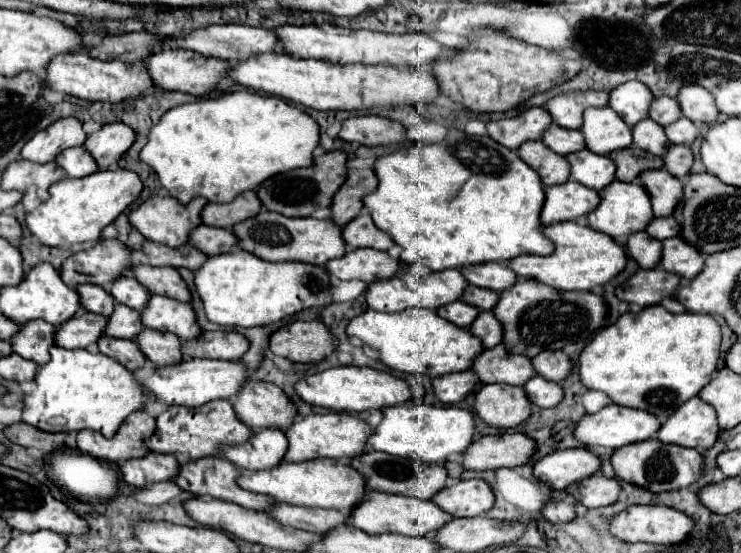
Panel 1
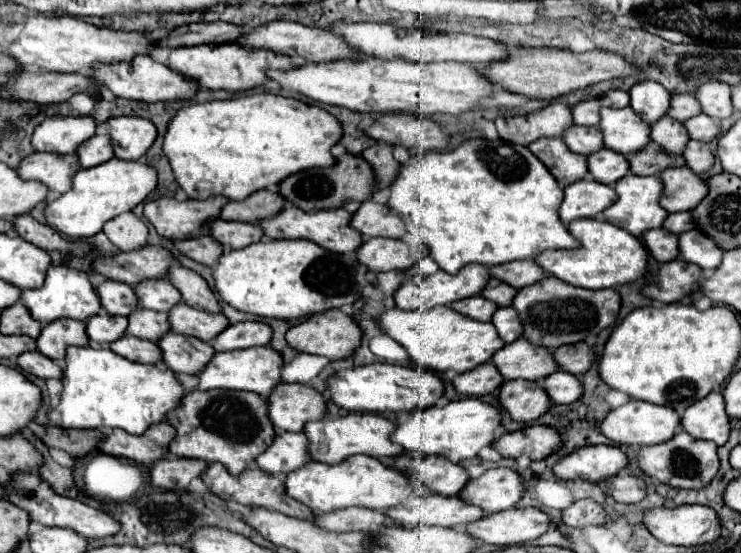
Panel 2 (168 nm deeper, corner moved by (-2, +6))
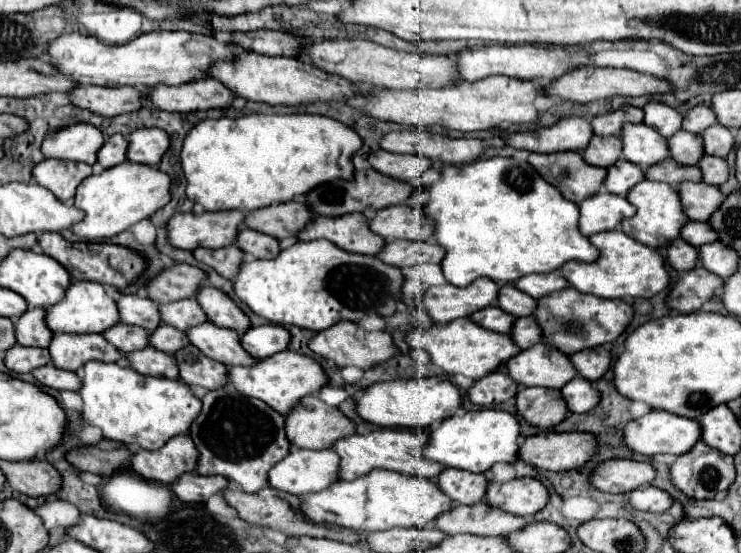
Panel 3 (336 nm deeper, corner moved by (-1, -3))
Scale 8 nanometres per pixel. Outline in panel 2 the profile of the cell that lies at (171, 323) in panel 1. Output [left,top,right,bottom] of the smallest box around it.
[168,302,228,342]

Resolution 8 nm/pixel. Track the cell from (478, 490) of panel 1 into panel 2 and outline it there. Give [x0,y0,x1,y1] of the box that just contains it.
[460,468,524,514]

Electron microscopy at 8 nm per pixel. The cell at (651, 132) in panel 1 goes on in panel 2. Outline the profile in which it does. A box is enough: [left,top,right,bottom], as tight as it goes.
[650,116,690,154]

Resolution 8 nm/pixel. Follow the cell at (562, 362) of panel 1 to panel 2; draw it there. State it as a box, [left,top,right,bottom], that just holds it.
[552,342,594,376]

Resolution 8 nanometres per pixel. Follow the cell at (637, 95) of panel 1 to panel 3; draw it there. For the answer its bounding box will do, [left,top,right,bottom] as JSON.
[643,101,683,139]

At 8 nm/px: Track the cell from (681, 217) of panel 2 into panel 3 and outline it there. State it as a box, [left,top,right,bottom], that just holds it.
[681,221,717,247]

